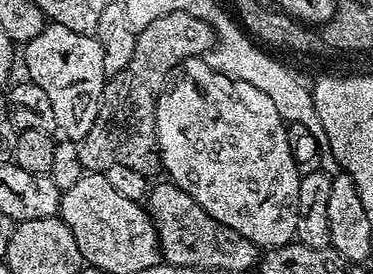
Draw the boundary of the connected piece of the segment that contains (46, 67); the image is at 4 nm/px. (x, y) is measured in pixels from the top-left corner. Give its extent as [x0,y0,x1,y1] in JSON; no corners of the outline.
[21,23,108,141]

